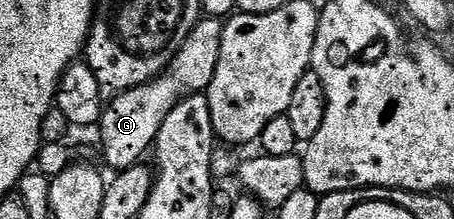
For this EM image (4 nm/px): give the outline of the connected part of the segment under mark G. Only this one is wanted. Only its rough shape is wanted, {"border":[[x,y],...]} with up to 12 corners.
{"border":[[203,18],[155,80],[102,109],[102,156],[143,163],[164,118],[205,93],[223,21]]}

